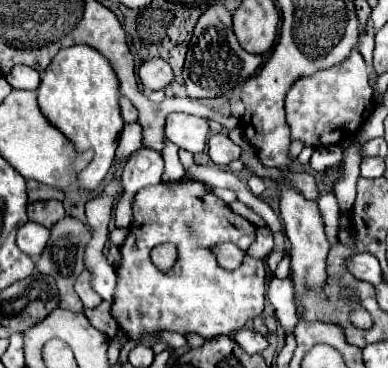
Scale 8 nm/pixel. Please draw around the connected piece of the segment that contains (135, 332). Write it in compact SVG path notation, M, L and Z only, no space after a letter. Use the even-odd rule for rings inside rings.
M183 180L175 184L145 186L133 198L133 222L121 244L123 260L115 270L117 290L111 310L119 328L123 328L131 340L139 340L143 332L157 330L173 330L179 334L195 332L203 338L241 330L263 310L266 293L263 260L245 254L243 264L229 272L217 266L209 246L233 242L241 250L247 250L253 240L255 226L231 212L229 206L207 192L201 182ZM165 242L177 246L177 262L171 270L161 272L151 262L149 254L155 246Z

